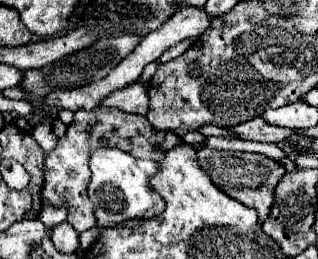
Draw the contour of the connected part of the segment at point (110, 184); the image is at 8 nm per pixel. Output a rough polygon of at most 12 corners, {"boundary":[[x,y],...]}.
{"boundary":[[95,149],[89,197],[97,225],[155,217],[153,161]]}

